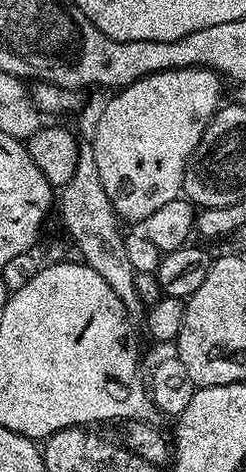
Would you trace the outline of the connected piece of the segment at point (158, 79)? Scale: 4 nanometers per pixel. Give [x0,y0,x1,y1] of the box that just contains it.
[90,69,221,223]

